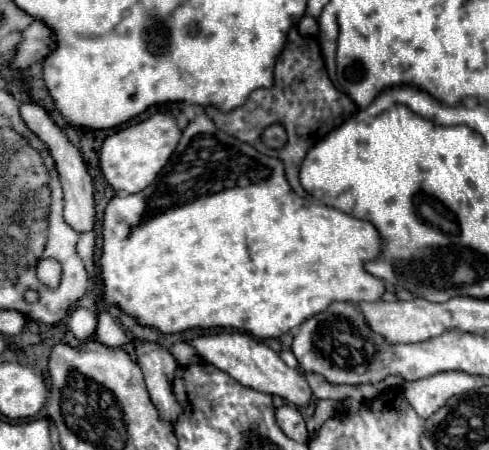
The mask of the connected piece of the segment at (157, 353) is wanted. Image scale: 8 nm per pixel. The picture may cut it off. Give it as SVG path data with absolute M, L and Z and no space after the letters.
M143 342L141 346L137 346L135 352L145 376L151 402L159 410L161 420L169 422L175 428L183 412L177 396L173 396L173 380L175 380L179 362L171 356L171 352L149 342Z

